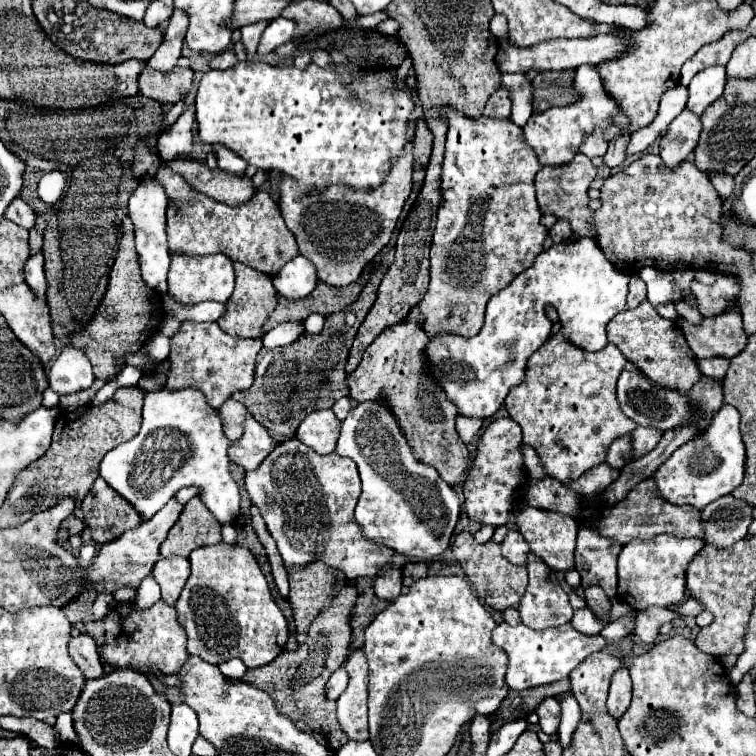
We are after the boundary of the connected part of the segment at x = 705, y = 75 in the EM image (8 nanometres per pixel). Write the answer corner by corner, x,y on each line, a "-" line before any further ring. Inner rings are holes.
716,65
700,71
688,85
690,99
688,99
688,109
696,115
702,115
708,105
712,105
724,91
726,85
726,69

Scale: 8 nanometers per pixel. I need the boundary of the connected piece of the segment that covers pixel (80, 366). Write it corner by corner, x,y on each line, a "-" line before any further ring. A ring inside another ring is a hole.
66,345
62,349
62,355
50,367
48,381
58,395
78,393
92,385
94,381
92,365
80,349
76,349
74,345

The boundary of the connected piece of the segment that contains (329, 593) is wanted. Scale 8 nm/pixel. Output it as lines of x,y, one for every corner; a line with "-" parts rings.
312,563
312,565
304,565
304,567
292,567
288,571
288,579
290,579
290,595
288,601
294,609
294,619
296,619
296,639
298,643
304,643
304,639
308,637
308,629
312,625
312,621
326,609
332,605
334,597
340,593
340,589
348,583
348,579
344,577
344,573
340,573
338,569
332,569
328,565
320,565
320,563

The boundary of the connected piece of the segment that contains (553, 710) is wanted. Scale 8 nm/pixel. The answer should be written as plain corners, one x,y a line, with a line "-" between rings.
552,697
544,699
538,709
536,709
538,717
540,717
540,729
548,735
558,733
558,725
560,725
560,703

